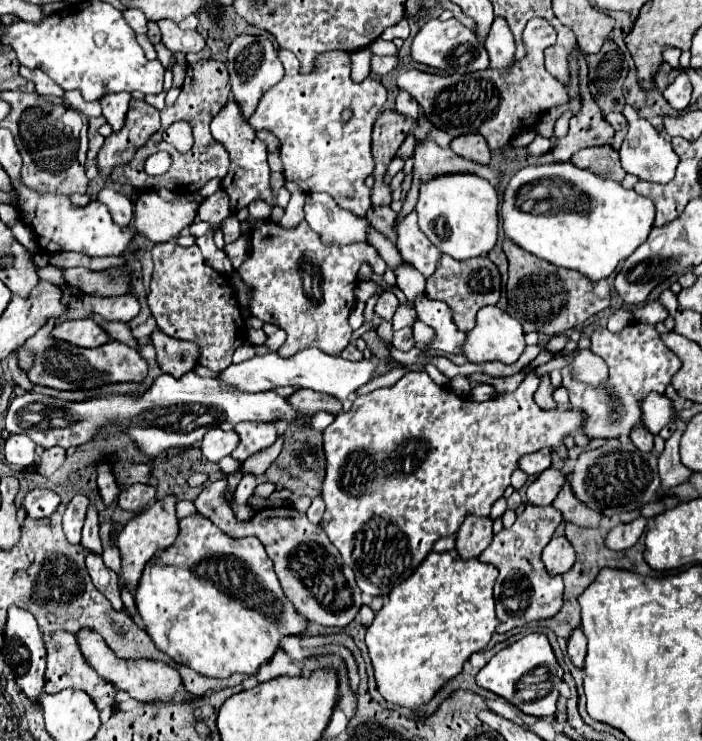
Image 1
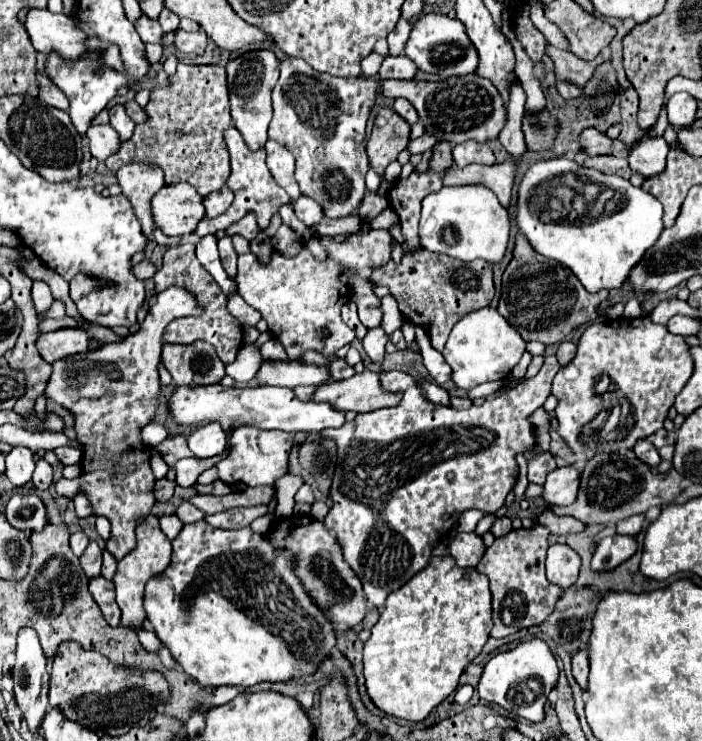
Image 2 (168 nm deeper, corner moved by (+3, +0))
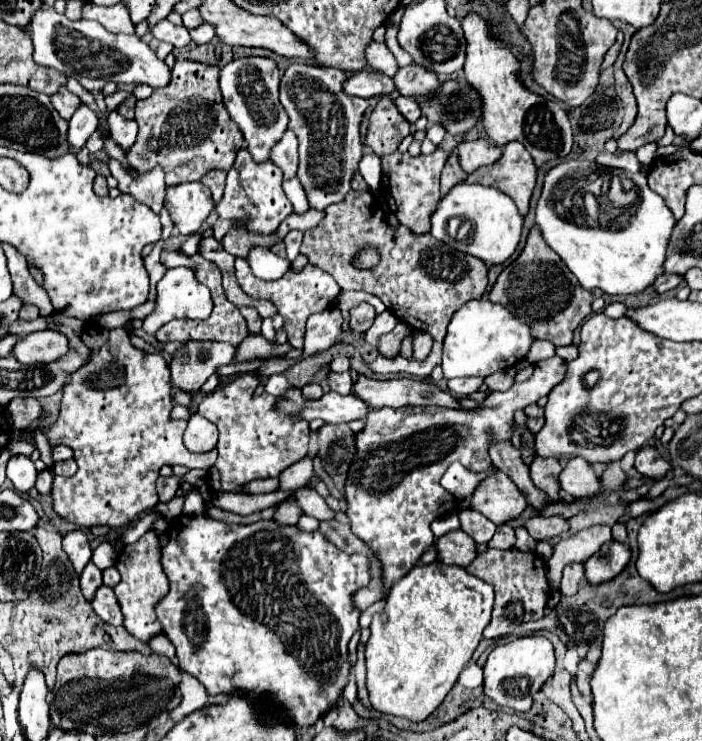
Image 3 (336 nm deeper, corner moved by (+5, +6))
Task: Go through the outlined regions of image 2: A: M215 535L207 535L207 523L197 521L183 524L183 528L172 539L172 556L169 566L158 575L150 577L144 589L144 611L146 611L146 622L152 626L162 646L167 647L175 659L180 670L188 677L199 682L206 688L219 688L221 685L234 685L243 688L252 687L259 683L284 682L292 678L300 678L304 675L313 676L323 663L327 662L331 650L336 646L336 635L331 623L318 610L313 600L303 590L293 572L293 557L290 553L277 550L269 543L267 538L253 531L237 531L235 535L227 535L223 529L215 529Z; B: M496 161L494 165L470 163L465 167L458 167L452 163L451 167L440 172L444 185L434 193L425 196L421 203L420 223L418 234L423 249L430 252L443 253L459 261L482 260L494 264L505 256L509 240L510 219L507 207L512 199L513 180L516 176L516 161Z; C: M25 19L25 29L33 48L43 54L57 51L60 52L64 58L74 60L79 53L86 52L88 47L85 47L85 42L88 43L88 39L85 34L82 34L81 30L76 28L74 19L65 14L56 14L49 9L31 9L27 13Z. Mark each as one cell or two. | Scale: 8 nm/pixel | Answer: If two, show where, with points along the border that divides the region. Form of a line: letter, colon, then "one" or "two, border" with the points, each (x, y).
A: one
B: two, border (444, 186), (482, 183), (496, 196), (505, 208)
C: one

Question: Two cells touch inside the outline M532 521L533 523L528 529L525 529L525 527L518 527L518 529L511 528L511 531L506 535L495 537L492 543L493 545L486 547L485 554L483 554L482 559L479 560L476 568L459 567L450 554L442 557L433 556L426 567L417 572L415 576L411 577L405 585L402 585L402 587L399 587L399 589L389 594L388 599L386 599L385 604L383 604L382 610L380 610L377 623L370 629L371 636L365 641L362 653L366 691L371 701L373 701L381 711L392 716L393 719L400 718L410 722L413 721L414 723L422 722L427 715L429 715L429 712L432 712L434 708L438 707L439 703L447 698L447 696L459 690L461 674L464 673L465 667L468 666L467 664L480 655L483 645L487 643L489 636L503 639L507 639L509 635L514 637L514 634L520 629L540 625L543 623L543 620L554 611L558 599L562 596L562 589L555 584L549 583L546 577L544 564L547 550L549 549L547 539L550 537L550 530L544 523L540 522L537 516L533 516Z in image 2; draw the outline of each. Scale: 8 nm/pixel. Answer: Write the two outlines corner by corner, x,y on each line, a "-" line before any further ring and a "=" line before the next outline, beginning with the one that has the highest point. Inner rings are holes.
537,516
532,517
532,525
528,529
518,527
501,537
495,537
493,545
486,547
485,554
476,565
477,571
489,578
492,593
492,631
490,636
507,639
509,635
514,637
520,629
540,625
543,620
552,613
557,601
562,596
561,587
549,583
546,577
545,559
549,545
547,539
550,537
549,527
541,523
=
451,555
436,556
429,560
429,564
421,571
417,572
415,576
411,577
405,585
399,587
399,589
392,591
383,604
382,610
380,610
380,616
373,625
371,636
365,641
362,660
364,666
364,679
366,691
371,698
371,701
392,718
405,719
406,721
418,723
422,722
429,712
432,712
434,708
438,707
447,696
454,694
456,690
459,690
459,679
461,674
464,673
465,667
469,662
472,662
475,657
480,655
483,649
483,645
487,643
487,639
492,631
492,593
490,590
489,578
484,574
479,573
476,568
464,568
459,567
455,562
455,559

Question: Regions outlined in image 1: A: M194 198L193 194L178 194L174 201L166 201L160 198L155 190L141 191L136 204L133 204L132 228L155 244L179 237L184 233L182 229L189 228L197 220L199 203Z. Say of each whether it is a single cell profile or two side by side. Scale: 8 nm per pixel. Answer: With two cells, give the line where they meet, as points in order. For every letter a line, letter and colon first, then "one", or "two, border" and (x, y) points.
A: one

